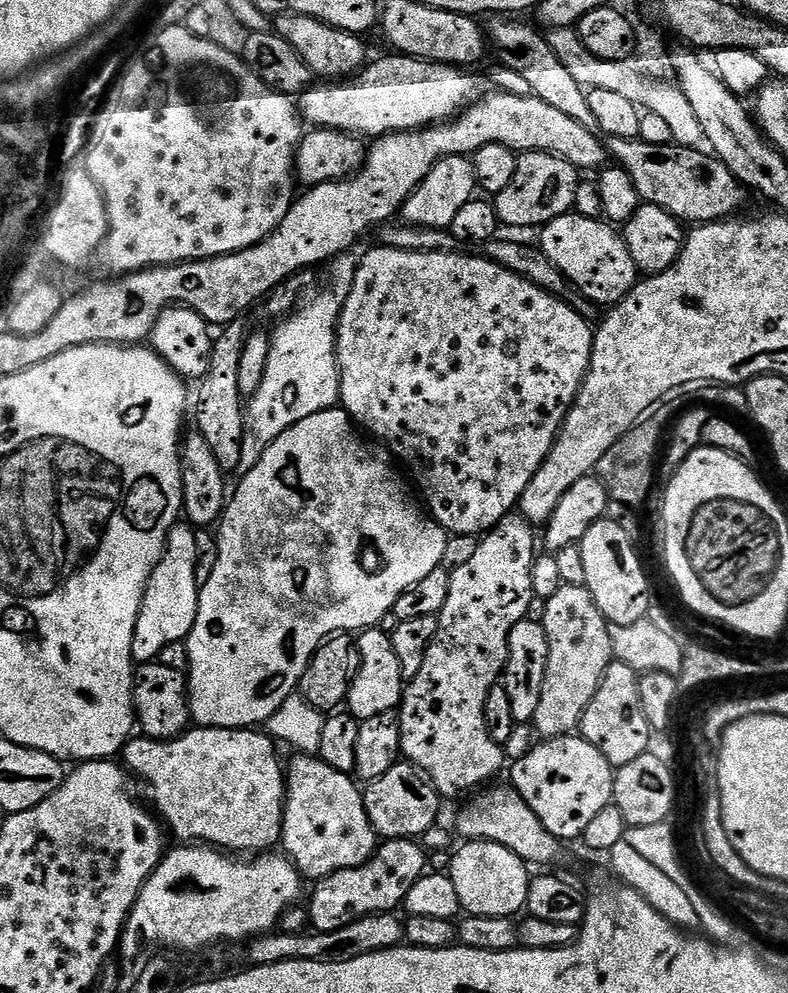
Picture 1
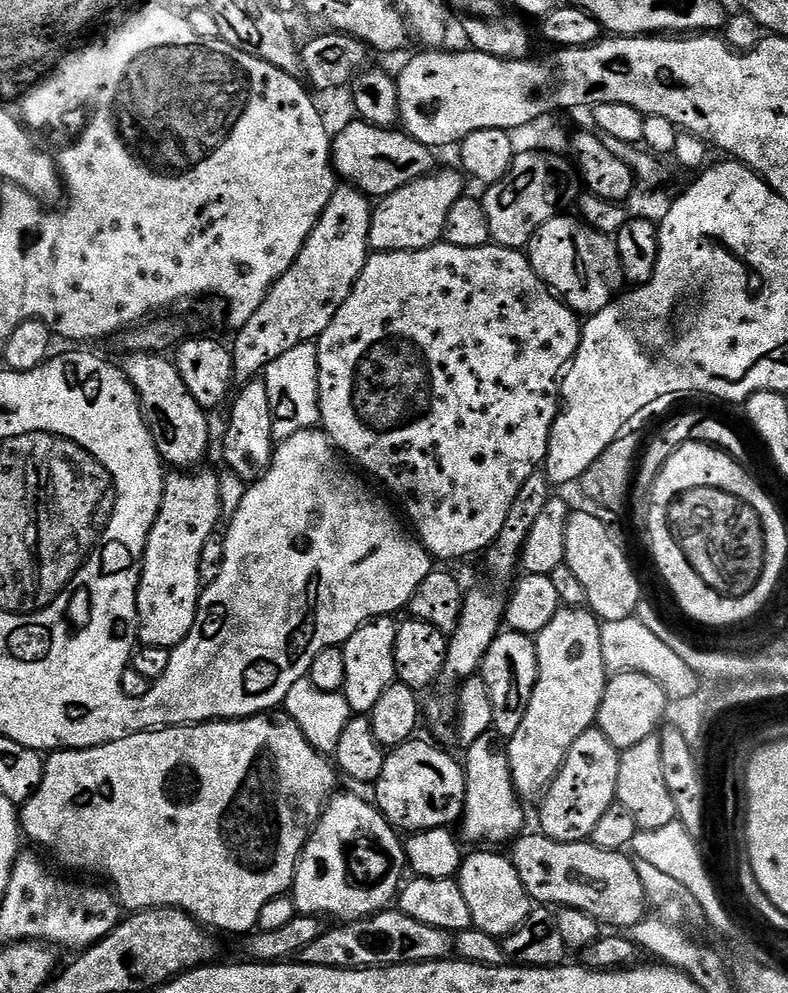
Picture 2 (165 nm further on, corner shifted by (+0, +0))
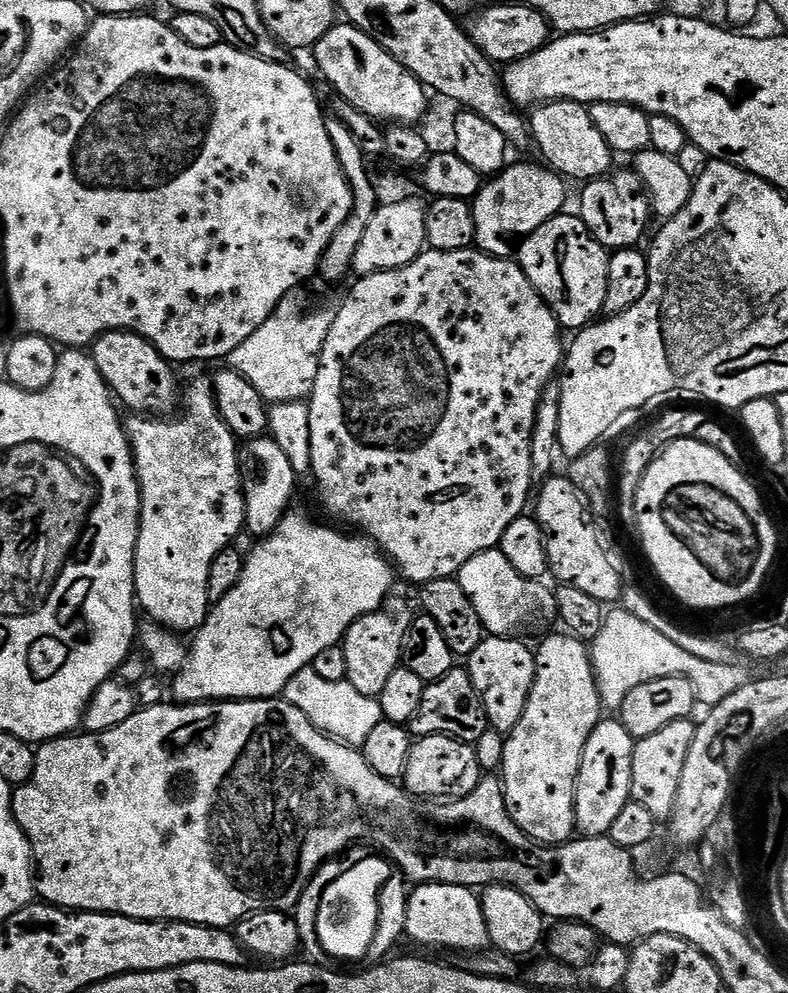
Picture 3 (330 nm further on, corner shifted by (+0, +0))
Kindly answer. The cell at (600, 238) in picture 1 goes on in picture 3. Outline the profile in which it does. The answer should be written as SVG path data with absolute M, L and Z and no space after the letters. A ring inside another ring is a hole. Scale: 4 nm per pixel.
M561 214L550 218L550 222L538 226L538 230L534 230L534 234L525 236L518 248L518 263L526 274L526 278L530 278L530 282L535 286L536 293L552 309L561 329L580 330L593 323L604 312L604 303L608 293L608 258L610 252L592 237L592 233L589 232L579 215L568 215Z

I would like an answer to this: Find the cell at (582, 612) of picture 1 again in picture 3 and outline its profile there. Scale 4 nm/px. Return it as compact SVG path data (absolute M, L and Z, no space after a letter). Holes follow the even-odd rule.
M563 634L564 636L548 636L540 644L540 649L535 649L536 657L536 677L534 678L534 686L530 690L530 698L526 702L526 706L522 710L522 718L518 718L518 726L514 726L512 732L507 733L504 742L504 763L502 765L502 783L504 786L504 805L510 814L510 818L514 823L523 830L532 840L535 840L540 846L559 846L568 843L573 839L576 832L576 819L574 818L574 794L576 793L576 783L578 782L578 770L582 766L582 750L586 750L586 742L590 738L590 734L594 730L594 726L600 723L602 719L602 701L598 694L598 686L596 685L596 676L592 673L592 658L590 648L583 640L576 639L571 634Z

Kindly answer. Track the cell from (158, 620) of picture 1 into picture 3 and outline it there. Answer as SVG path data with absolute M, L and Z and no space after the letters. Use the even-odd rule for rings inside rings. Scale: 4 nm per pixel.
M211 379L196 380L189 388L186 388L186 404L188 400L188 412L179 413L177 418L132 418L126 424L126 431L130 437L132 456L136 460L138 475L140 478L140 542L136 549L136 594L141 609L148 611L149 621L162 625L163 628L181 630L180 628L192 628L199 630L204 624L206 615L206 589L210 582L210 566L214 558L222 548L229 547L230 542L236 536L236 532L243 533L244 526L244 486L238 482L238 438L226 426L226 422L220 419L220 411L214 402L214 384Z

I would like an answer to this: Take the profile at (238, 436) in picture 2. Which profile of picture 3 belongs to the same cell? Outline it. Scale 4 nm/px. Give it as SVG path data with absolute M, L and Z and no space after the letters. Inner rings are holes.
M271 438L249 440L239 449L238 472L244 486L244 526L247 535L263 538L282 522L284 515L293 507L292 495L296 492L298 479L286 450Z

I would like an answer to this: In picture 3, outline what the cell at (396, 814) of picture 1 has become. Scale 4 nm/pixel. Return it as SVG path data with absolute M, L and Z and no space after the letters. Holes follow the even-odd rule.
M421 736L413 743L402 784L411 795L435 801L437 798L468 796L479 786L481 779L482 769L473 745L445 736Z

